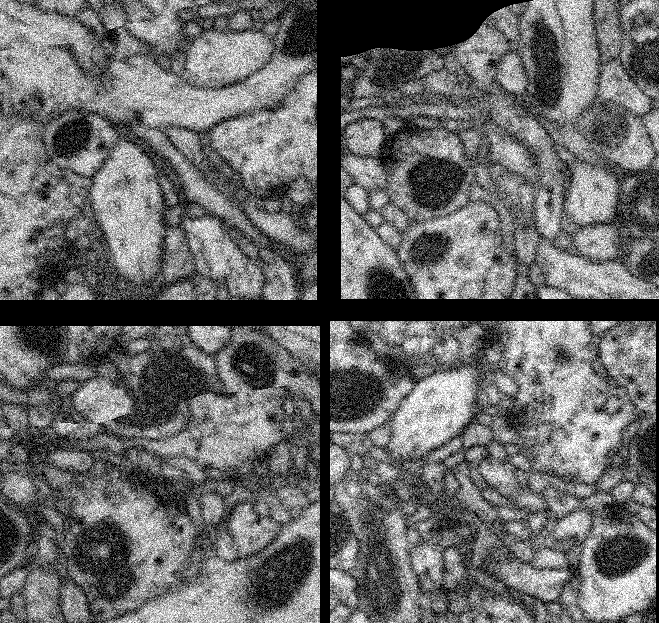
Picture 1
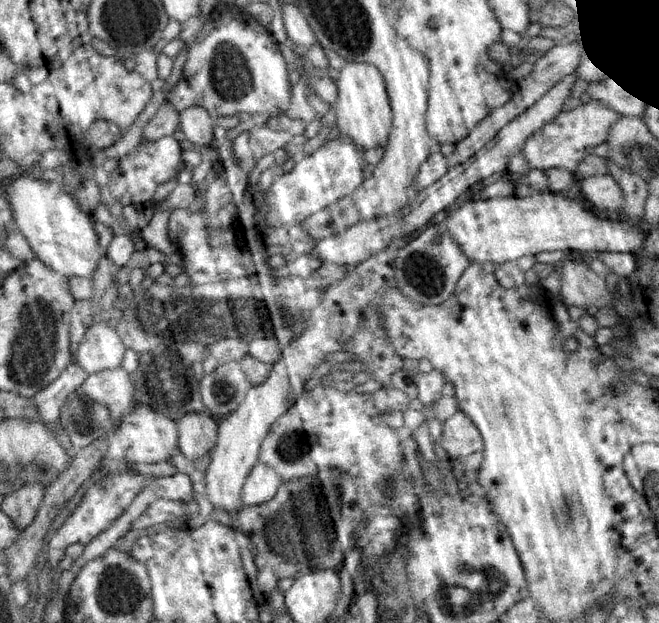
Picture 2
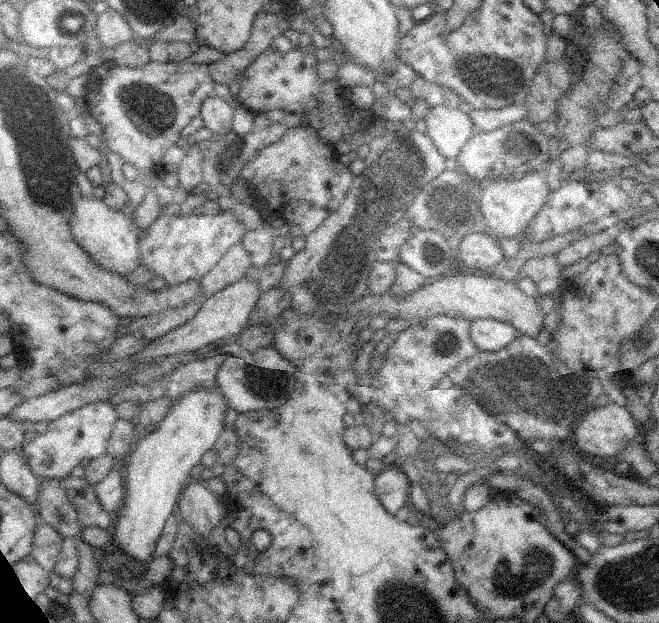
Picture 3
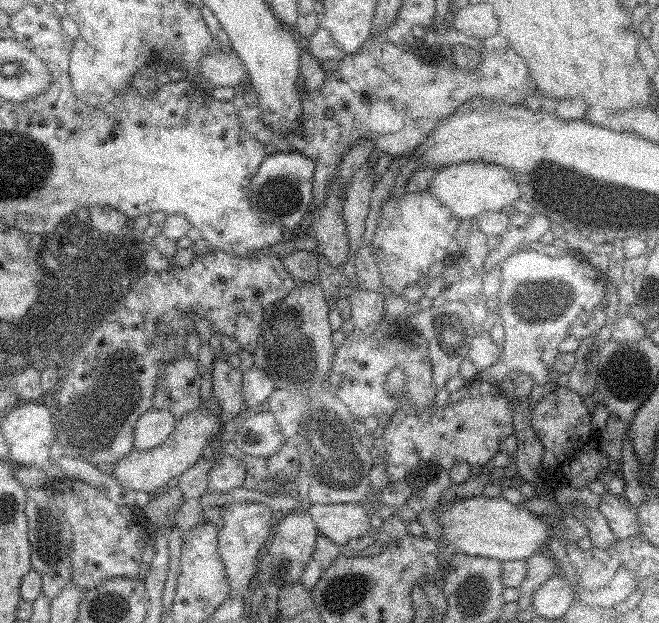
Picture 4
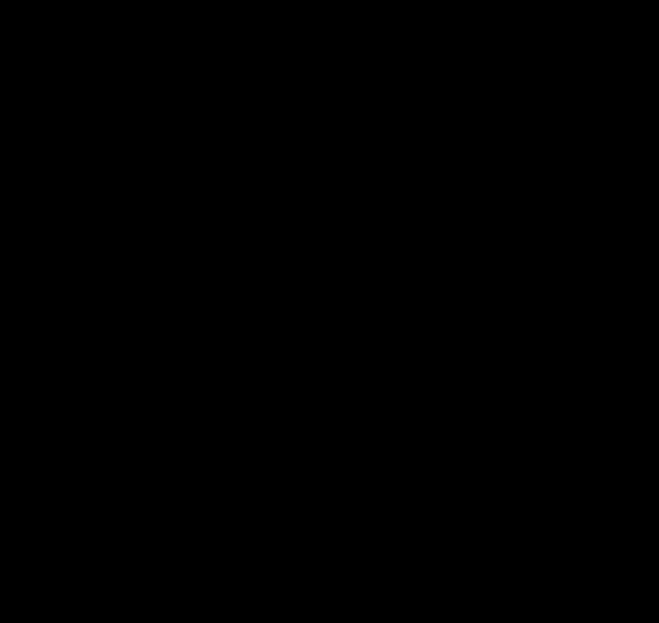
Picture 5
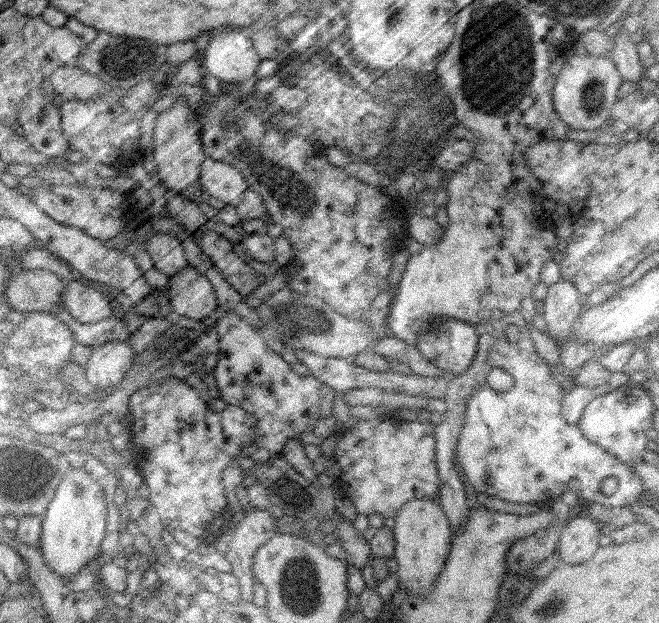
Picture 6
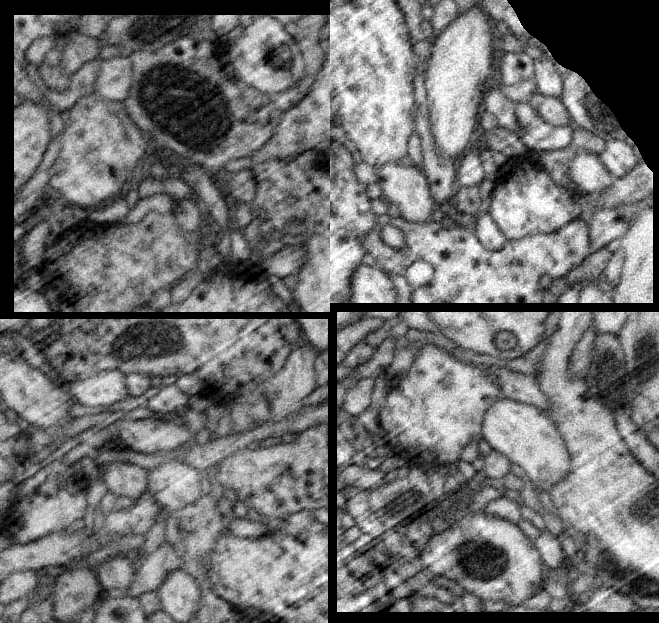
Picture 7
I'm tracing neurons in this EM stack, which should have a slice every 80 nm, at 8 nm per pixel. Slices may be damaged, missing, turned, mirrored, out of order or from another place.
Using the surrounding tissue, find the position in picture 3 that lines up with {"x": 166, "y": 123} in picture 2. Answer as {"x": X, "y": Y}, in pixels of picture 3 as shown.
{"x": 224, "y": 79}

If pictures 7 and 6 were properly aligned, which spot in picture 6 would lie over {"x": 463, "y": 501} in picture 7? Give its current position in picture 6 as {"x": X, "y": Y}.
{"x": 334, "y": 544}

